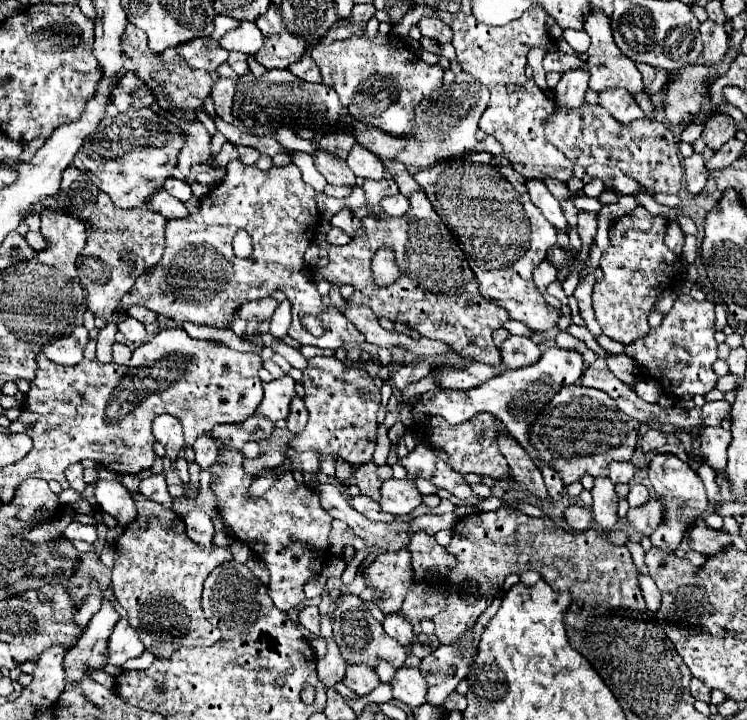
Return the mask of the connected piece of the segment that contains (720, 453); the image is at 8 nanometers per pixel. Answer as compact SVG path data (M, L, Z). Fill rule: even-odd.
M702 428L698 434L700 450L702 450L702 462L708 464L714 472L726 470L726 450L730 446L730 432L724 428Z

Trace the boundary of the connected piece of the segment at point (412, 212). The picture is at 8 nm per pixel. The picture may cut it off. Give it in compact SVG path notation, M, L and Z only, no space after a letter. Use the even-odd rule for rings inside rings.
M386 160L384 166L400 192L410 200L410 210L402 218L390 218L390 222L372 222L370 218L364 218L364 234L352 238L346 246L334 246L324 234L318 234L314 244L328 252L328 266L320 268L322 276L328 282L352 284L354 294L350 300L354 304L370 306L378 318L384 316L392 322L402 322L426 338L442 340L464 358L498 366L500 350L492 340L492 332L510 320L508 312L478 292L478 282L474 280L466 254L428 202L424 190L408 174L406 166L398 160ZM382 246L394 252L400 268L400 278L388 286L378 286L370 268L370 256Z

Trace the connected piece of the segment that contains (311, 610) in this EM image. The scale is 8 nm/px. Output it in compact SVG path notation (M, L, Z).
M306 606L300 610L298 614L298 620L300 624L312 632L312 634L320 634L320 614L318 614L318 608L316 606Z

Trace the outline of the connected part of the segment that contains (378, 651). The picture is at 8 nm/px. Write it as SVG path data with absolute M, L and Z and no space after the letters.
M340 594L338 598L340 598L340 604L336 606L336 612L334 612L334 638L340 646L340 652L346 664L364 662L368 666L376 666L376 658L386 658L396 668L400 668L406 660L406 648L398 644L398 640L386 636L382 624L376 618L372 618L368 604L354 594Z

